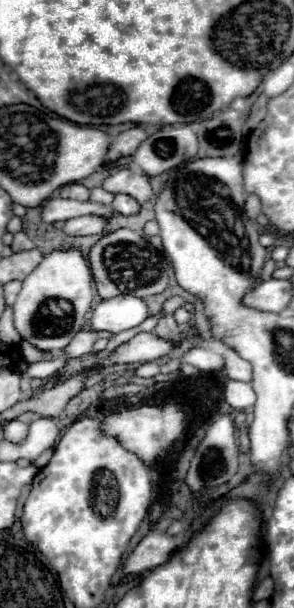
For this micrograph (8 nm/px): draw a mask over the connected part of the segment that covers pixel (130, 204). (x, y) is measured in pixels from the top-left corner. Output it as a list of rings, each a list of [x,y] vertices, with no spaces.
[[[116,194],[114,202],[112,202],[112,210],[122,216],[134,216],[140,212],[140,204],[128,194]]]

